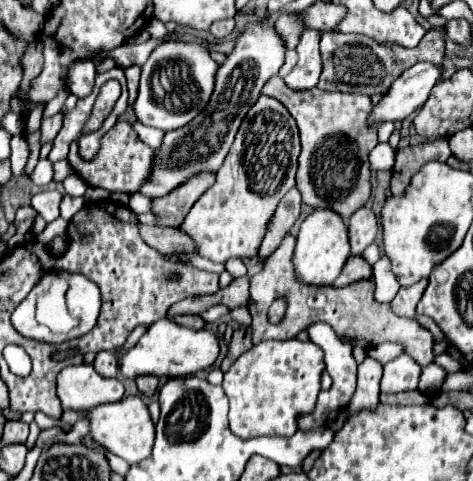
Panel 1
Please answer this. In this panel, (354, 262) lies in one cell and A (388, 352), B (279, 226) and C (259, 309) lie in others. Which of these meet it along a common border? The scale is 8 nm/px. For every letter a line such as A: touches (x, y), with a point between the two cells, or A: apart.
A: apart
B: apart
C: touches (350, 283)

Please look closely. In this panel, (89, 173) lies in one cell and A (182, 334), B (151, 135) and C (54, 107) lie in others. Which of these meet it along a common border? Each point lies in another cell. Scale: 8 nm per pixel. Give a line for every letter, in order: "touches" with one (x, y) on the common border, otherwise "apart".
A: apart
B: touches (139, 138)
C: apart

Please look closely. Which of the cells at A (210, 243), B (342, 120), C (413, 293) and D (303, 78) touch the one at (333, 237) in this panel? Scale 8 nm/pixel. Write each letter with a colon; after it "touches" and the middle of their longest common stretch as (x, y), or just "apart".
A: apart
B: touches (333, 211)
C: apart
D: apart

